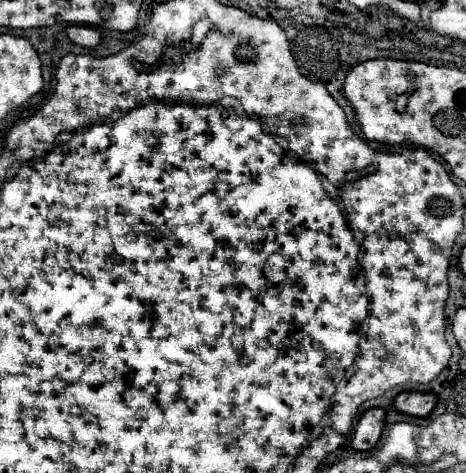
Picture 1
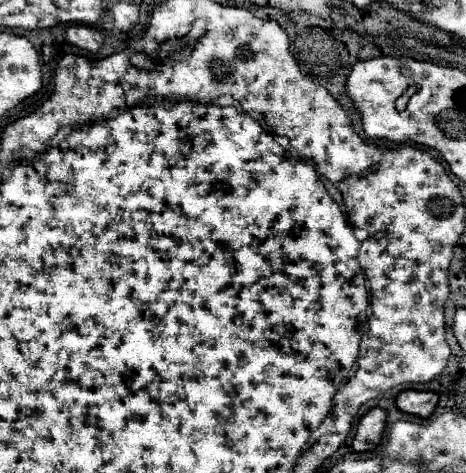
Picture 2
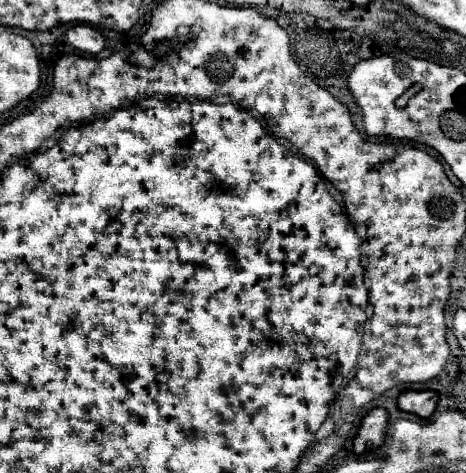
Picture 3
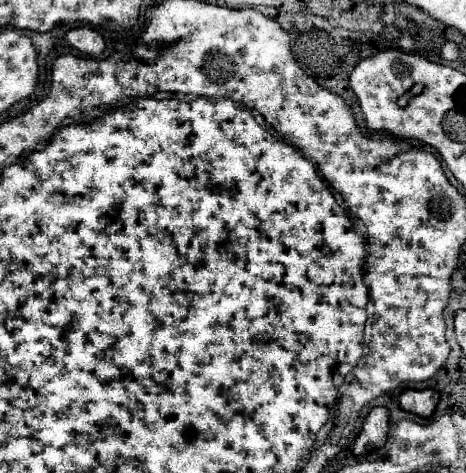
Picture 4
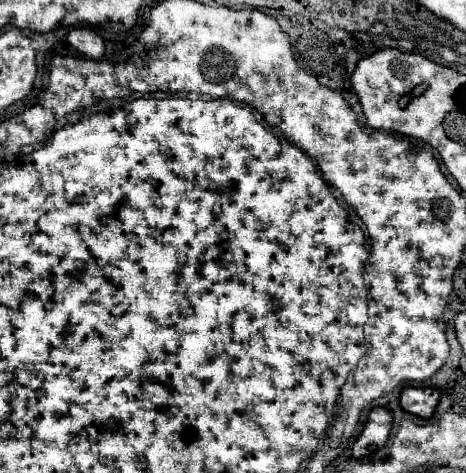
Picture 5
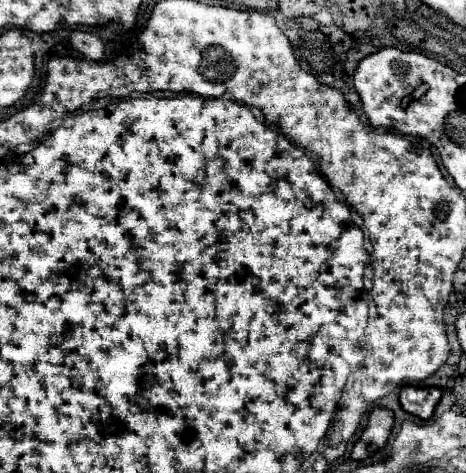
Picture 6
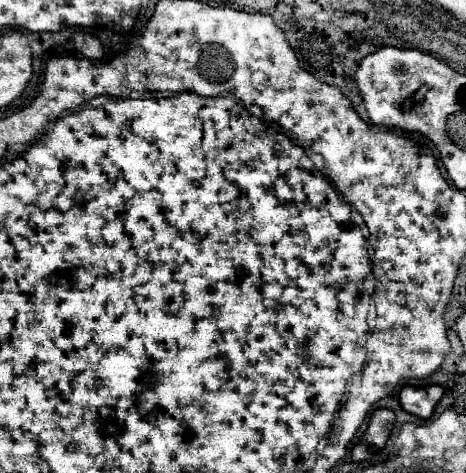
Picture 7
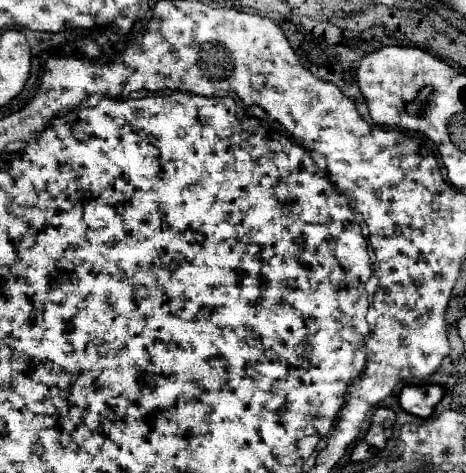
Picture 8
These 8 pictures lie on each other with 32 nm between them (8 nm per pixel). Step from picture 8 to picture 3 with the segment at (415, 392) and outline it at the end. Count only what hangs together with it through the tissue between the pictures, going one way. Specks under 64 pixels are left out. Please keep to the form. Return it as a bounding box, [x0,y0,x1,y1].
[398,390,438,418]

